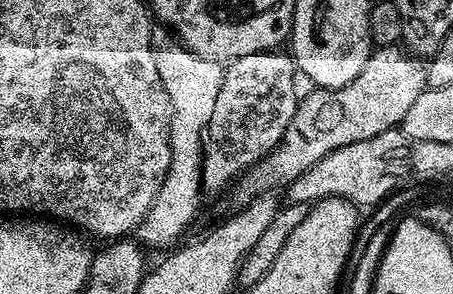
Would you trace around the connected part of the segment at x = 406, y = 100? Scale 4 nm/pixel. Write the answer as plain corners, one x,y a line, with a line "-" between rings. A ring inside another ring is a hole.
400,46
376,48
369,56
367,65
363,65
363,73
359,73
359,77
355,77
355,81
351,81
351,85
343,85
343,89
334,91
313,89
310,90
311,93
306,99
304,96
298,102
295,117
291,117
291,125
287,125
287,133
283,133
279,145
263,162
257,164
248,178
236,188
238,204
246,205
257,196
277,189
273,187
286,188
304,171
311,169
311,165
315,165
315,161
323,161
323,157
327,157
327,153
331,153
335,149
343,149
343,145
355,145
355,141
367,141
384,131
400,128
403,117
407,117
412,103
418,99
419,93
426,90
427,67
418,56

